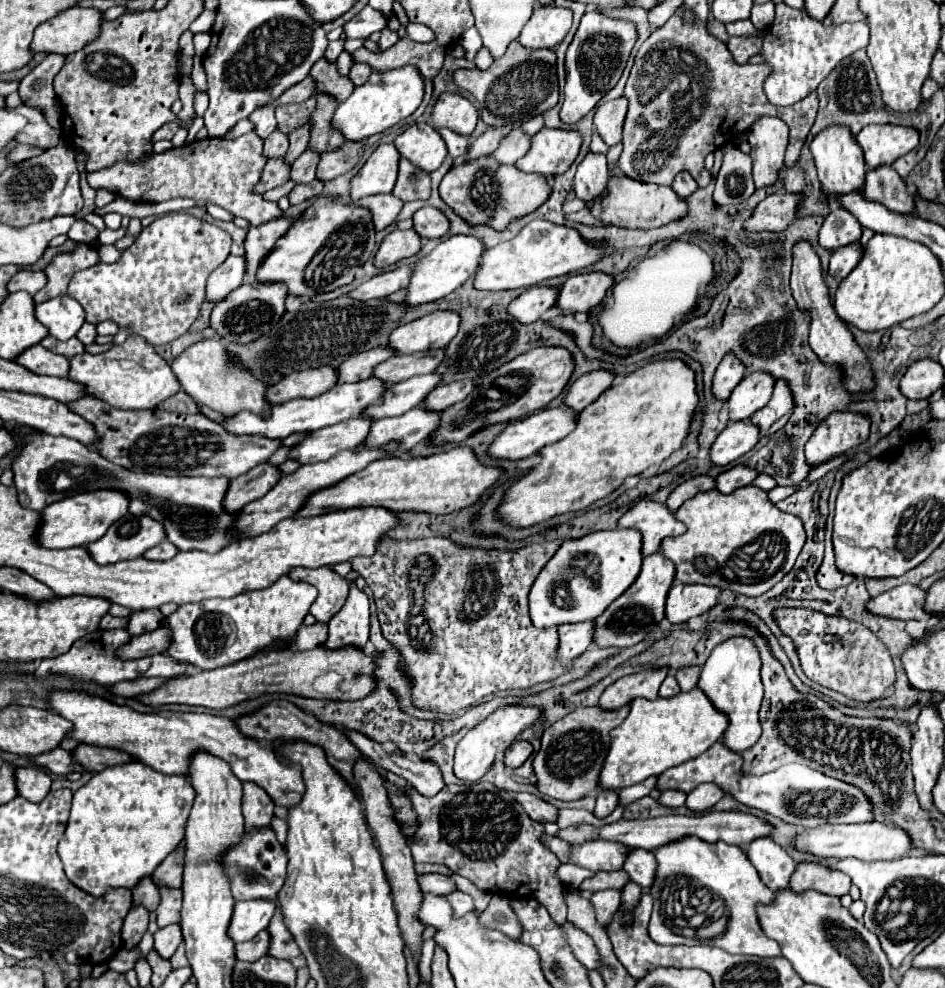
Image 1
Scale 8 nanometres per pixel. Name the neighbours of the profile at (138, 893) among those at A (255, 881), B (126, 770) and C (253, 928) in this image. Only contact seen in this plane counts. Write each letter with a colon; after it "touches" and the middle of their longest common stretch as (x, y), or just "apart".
A: apart
B: touches (139, 880)
C: apart

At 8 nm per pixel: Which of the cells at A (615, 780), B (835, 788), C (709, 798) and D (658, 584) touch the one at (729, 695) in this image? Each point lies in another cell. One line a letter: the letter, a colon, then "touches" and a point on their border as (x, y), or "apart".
A: touches (715, 707)
B: touches (731, 749)
C: apart
D: apart

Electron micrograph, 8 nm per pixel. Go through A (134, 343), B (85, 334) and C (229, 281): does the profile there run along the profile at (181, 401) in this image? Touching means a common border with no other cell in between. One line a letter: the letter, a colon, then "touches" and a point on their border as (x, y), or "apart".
A: touches (168, 397)
B: apart
C: apart

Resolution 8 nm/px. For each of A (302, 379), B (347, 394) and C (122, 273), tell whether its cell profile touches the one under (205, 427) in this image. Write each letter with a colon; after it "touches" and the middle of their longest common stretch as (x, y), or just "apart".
A: apart
B: touches (247, 434)
C: apart

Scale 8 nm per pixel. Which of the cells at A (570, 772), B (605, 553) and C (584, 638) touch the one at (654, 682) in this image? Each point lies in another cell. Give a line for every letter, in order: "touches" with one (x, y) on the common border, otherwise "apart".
A: touches (612, 710)
B: apart
C: apart

